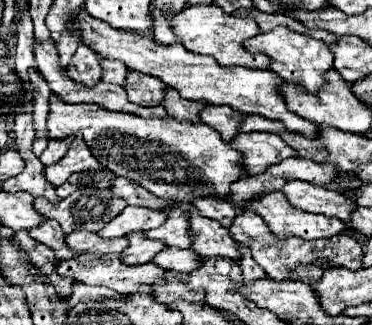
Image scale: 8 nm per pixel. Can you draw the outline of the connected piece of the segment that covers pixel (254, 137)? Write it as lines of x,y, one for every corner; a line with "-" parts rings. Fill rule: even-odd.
239,132
229,144
241,152
243,172
249,176
263,172
289,156
297,156
297,152
289,148
281,136
269,132

